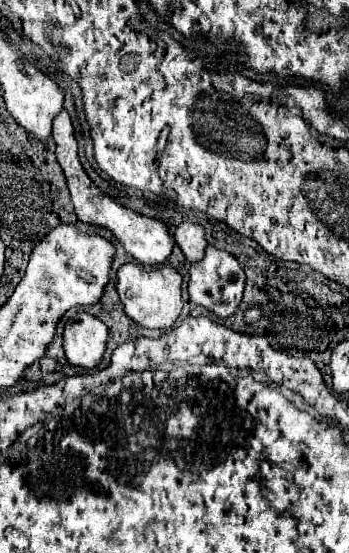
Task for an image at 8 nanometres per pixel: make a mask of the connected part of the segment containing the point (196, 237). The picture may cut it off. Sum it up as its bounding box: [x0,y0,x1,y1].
[174,224,208,262]

